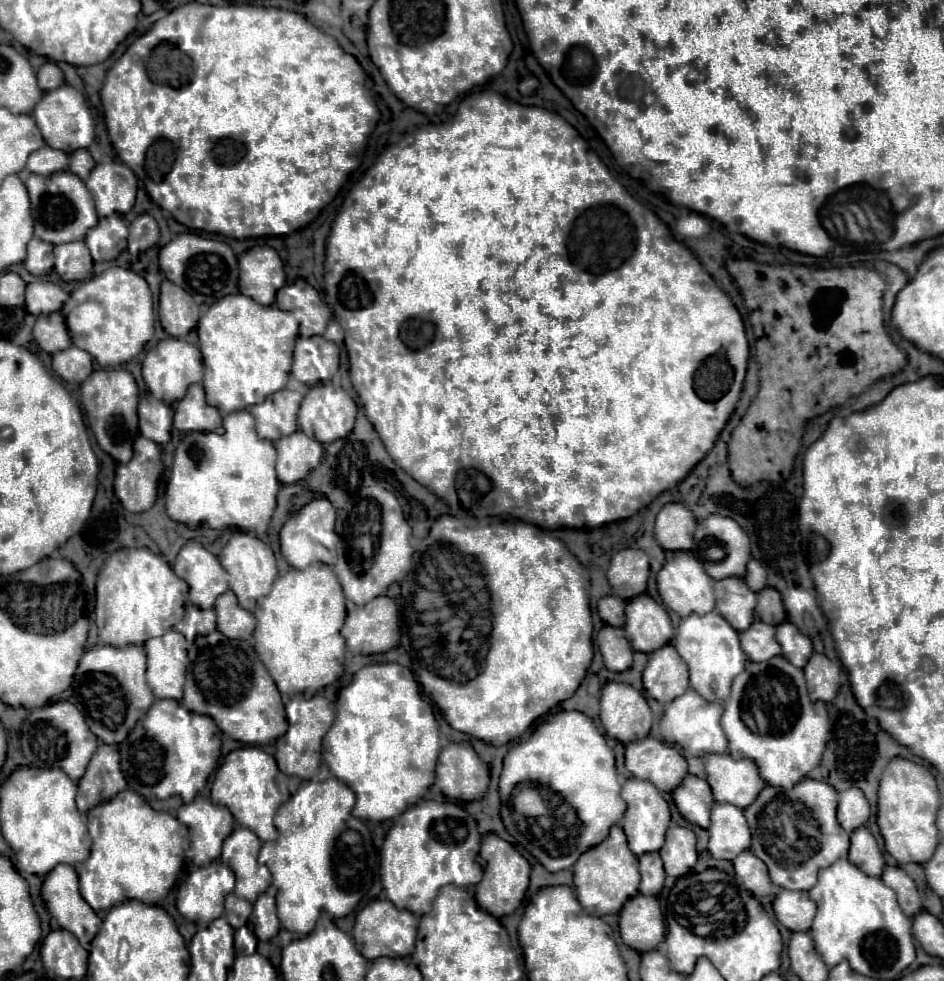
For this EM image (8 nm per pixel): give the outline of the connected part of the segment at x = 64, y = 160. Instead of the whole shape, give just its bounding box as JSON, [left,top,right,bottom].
[25,148,69,176]

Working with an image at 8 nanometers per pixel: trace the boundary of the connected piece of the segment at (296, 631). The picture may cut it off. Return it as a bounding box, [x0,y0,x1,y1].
[253,558,345,696]

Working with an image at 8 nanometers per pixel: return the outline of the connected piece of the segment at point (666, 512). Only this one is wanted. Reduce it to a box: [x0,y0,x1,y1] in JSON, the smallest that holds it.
[655,504,695,550]

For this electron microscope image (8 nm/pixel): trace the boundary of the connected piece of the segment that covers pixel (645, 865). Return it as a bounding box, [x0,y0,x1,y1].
[639,852,665,896]

